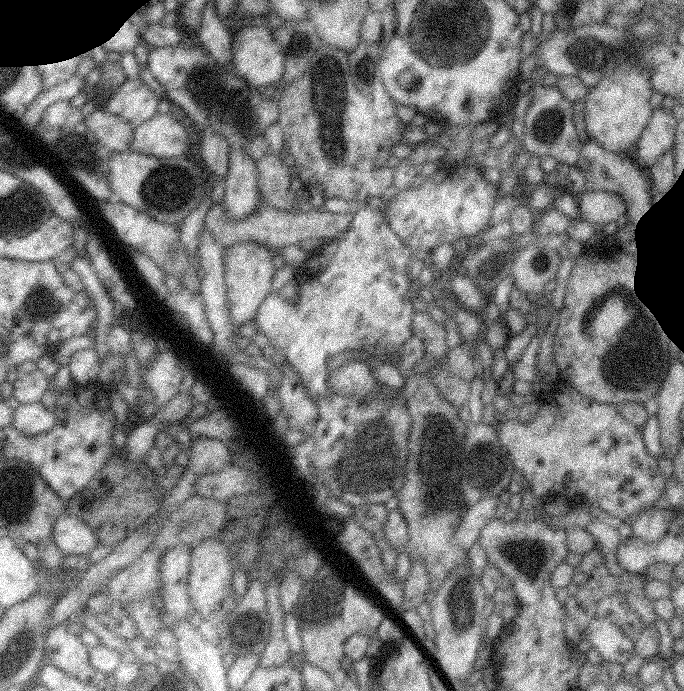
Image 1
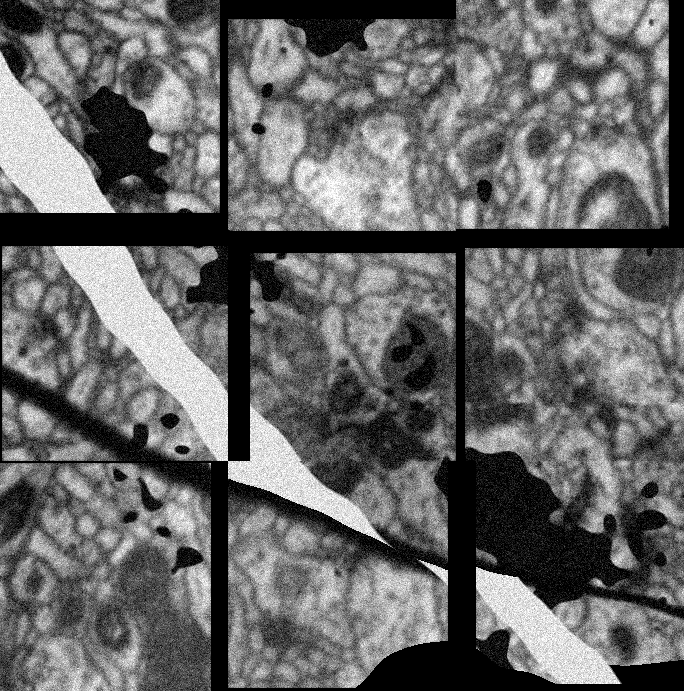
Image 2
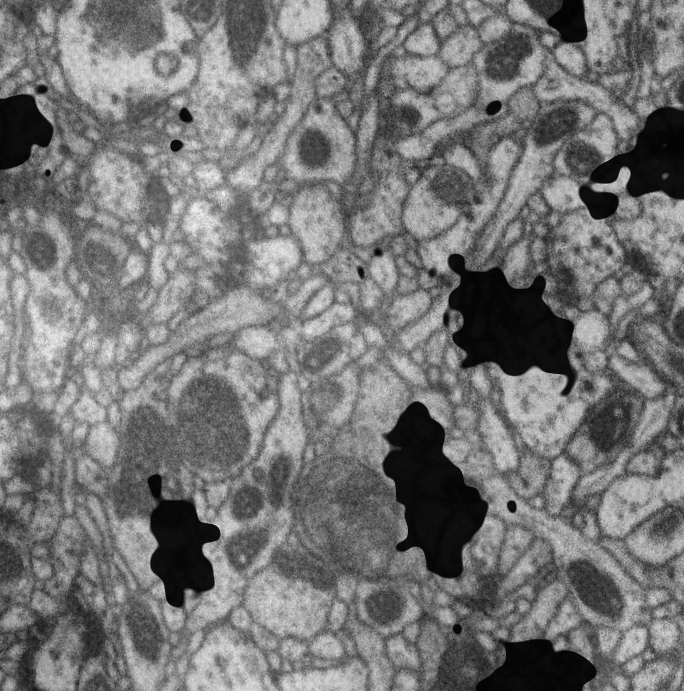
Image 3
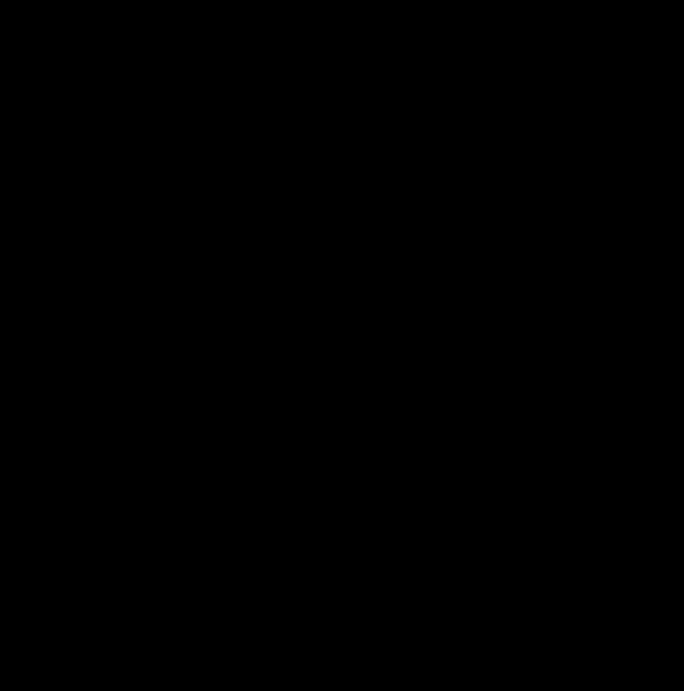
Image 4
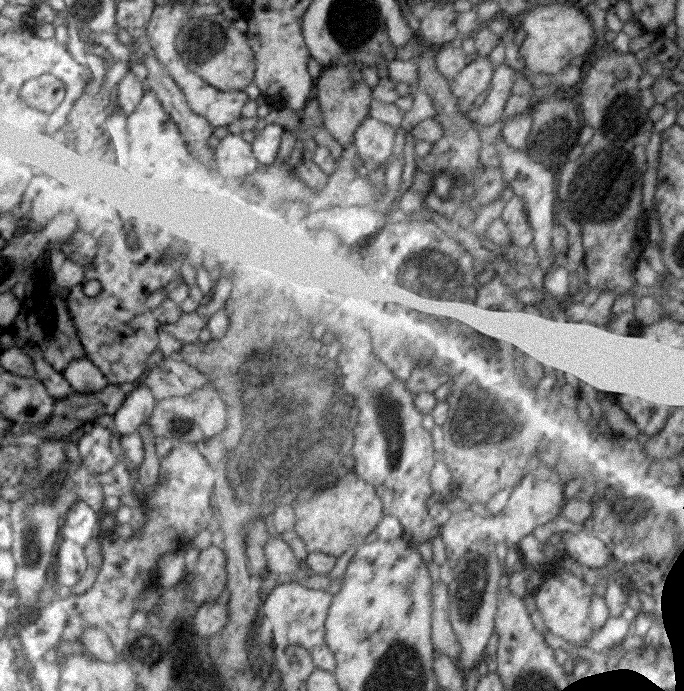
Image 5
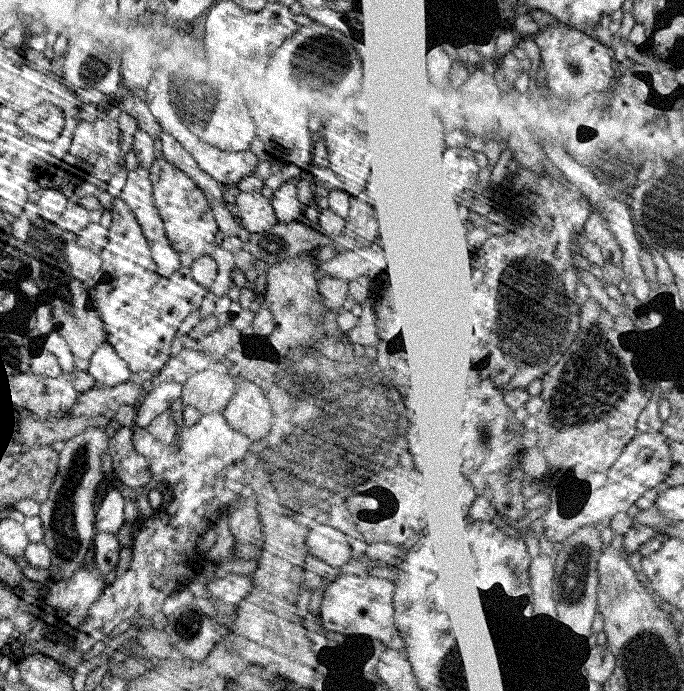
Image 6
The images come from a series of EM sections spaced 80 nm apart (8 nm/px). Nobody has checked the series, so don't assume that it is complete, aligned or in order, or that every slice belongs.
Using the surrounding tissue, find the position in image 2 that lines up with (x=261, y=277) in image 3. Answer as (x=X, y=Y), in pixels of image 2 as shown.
(x=336, y=203)

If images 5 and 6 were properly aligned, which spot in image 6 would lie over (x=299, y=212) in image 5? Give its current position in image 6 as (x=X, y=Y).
(x=325, y=259)

